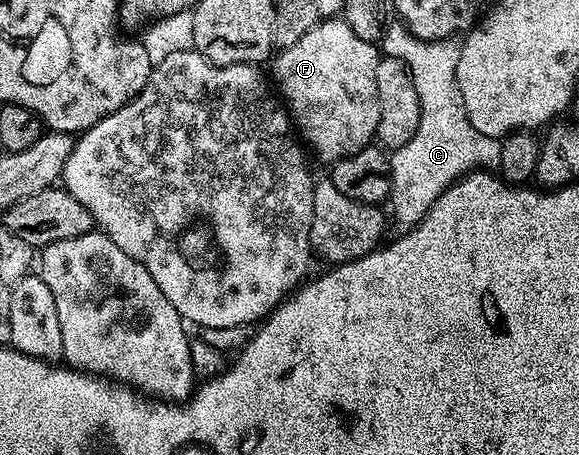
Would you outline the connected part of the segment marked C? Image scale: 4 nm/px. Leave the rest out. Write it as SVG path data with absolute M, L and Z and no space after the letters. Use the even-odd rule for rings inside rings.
M402 23L391 24L386 31L386 36L380 42L381 52L385 56L399 57L406 61L412 75L412 83L416 87L416 95L420 99L418 133L412 135L412 139L408 139L408 143L404 147L393 150L389 154L390 196L388 205L394 208L393 224L395 221L400 227L399 230L402 231L415 229L424 219L424 215L428 215L432 203L436 203L436 199L440 199L440 195L449 185L477 169L493 170L500 159L501 140L488 135L480 135L472 127L470 121L463 119L466 108L464 107L464 99L460 95L460 87L456 83L456 63L458 62L459 48L459 42L454 39L421 41L420 38L414 37Z

